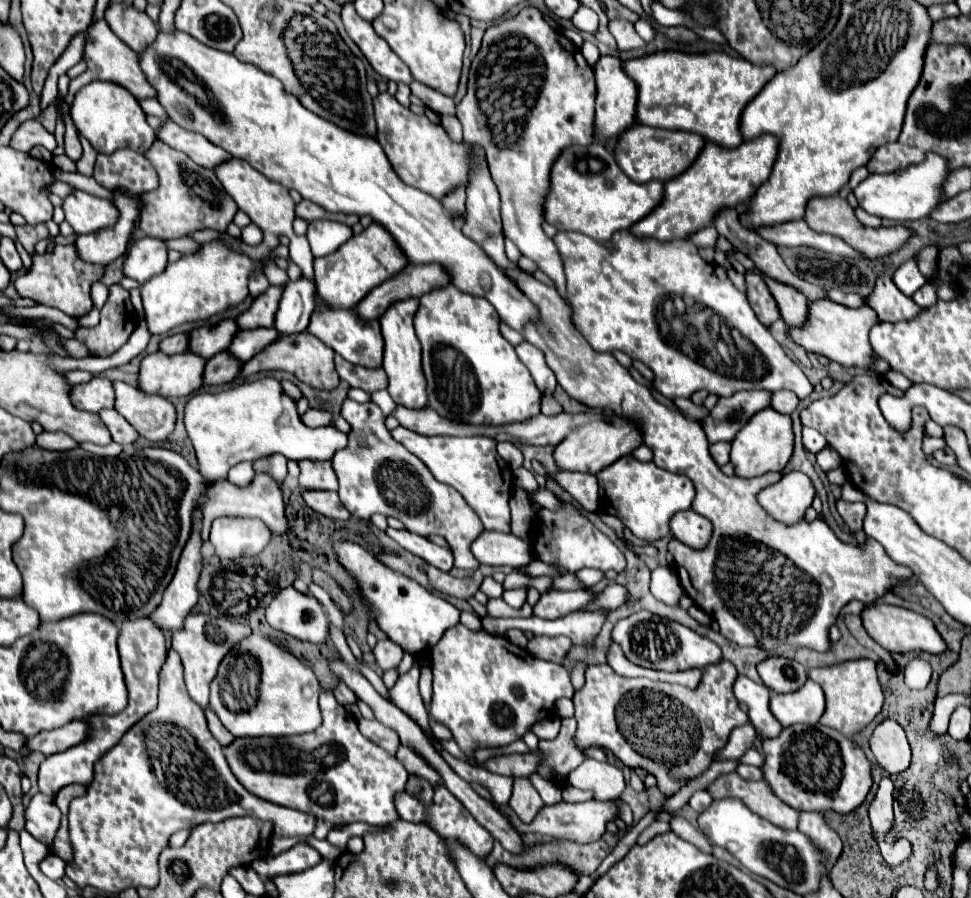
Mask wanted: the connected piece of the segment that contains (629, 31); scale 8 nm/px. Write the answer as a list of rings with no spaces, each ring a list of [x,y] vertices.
[[[616,18],[608,22],[608,30],[614,36],[618,50],[634,50],[634,48],[642,48],[646,42],[634,32],[632,22],[624,20],[624,18]]]

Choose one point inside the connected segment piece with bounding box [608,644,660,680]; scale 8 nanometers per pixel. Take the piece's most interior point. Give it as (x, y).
(616, 659)

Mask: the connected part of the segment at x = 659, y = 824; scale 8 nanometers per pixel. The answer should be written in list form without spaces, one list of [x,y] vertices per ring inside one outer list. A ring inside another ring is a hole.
[[[656,820],[656,822],[652,822],[652,824],[638,836],[638,844],[642,846],[642,844],[650,842],[654,836],[658,836],[658,834],[662,834],[662,832],[670,832],[670,824],[664,822],[664,820]]]

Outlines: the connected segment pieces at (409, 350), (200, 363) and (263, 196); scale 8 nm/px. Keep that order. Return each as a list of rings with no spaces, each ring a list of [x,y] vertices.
[[[402,300],[398,304],[392,304],[382,316],[382,336],[384,336],[384,370],[388,374],[390,386],[388,392],[394,398],[396,404],[404,408],[422,410],[428,406],[426,396],[426,378],[422,372],[422,360],[420,360],[420,340],[414,332],[414,314],[418,310],[418,300]]]
[[[190,350],[172,356],[154,352],[142,360],[140,388],[158,396],[190,396],[204,384],[204,366],[206,358]]]
[[[230,158],[230,160],[222,162],[222,164],[218,164],[214,168],[214,172],[216,172],[216,178],[222,182],[224,190],[230,192],[230,196],[238,204],[238,209],[246,212],[250,216],[250,220],[264,234],[262,244],[252,246],[252,248],[248,248],[248,252],[244,252],[246,256],[250,256],[250,260],[258,260],[258,258],[270,256],[270,252],[280,244],[278,242],[280,236],[292,236],[294,234],[294,230],[292,230],[292,222],[294,222],[294,202],[292,202],[288,190],[282,184],[268,180],[258,170],[250,168],[250,164],[246,164],[244,160],[238,160],[238,158]]]

